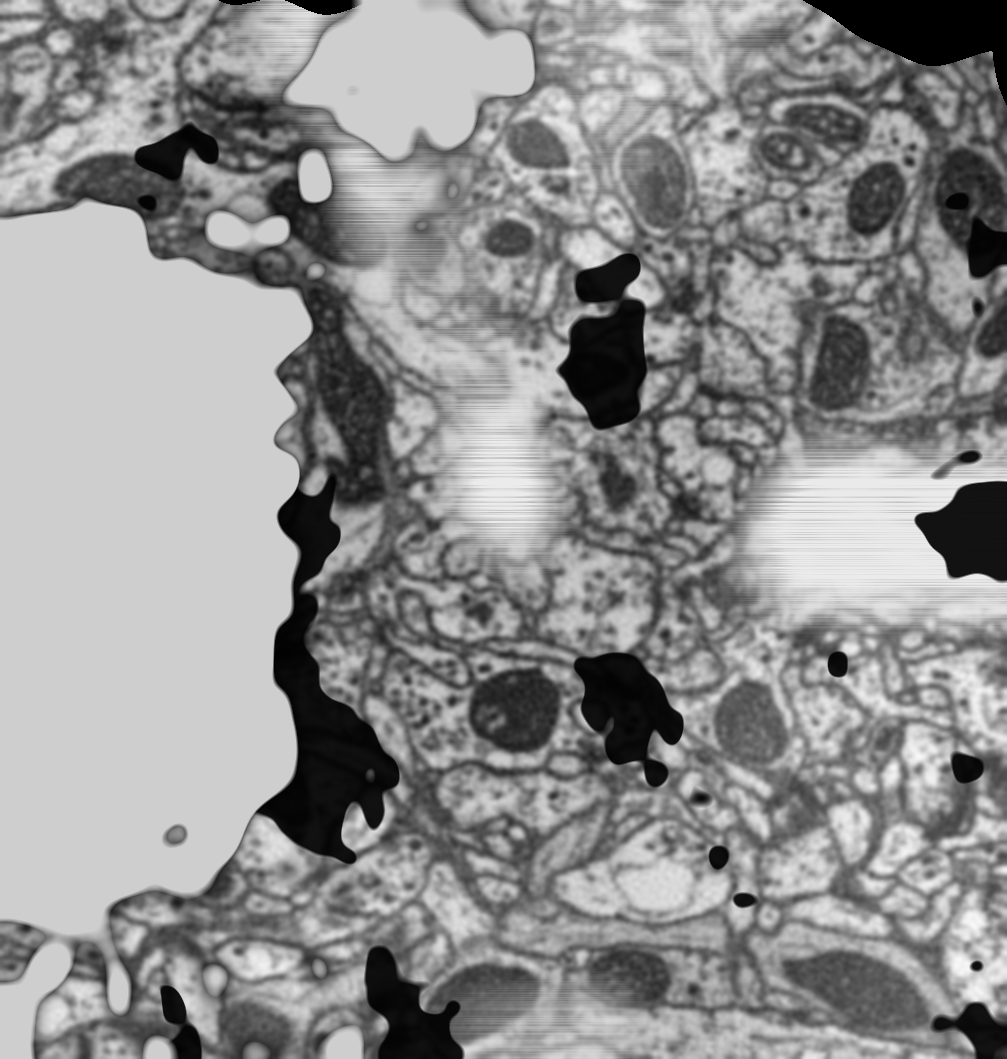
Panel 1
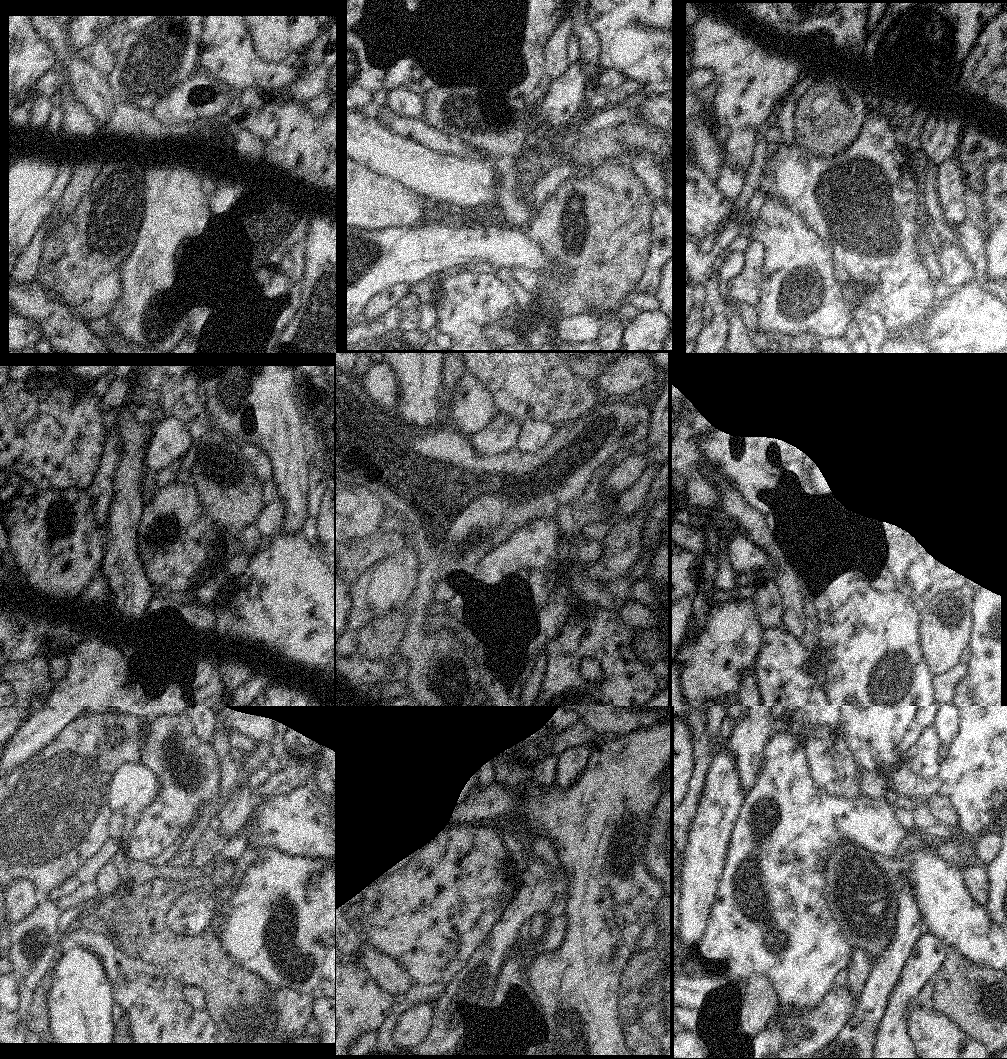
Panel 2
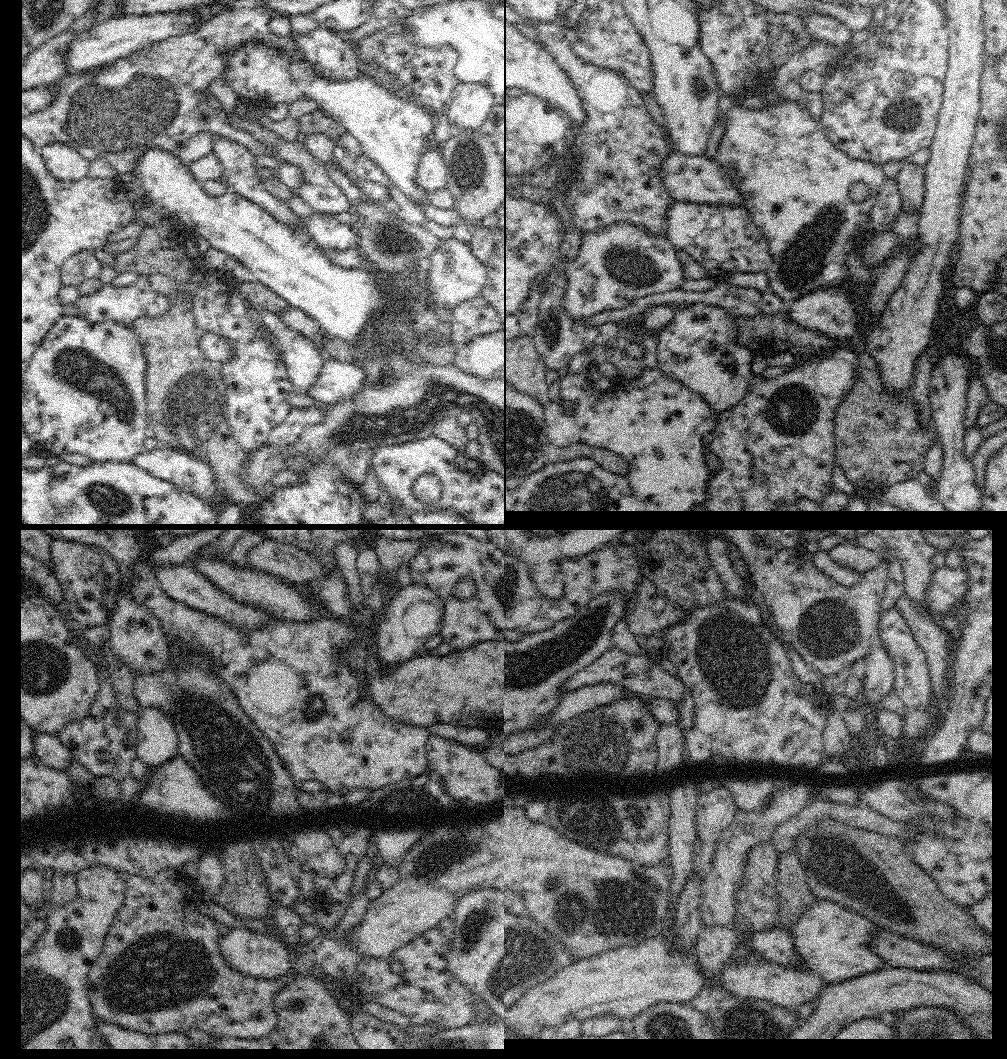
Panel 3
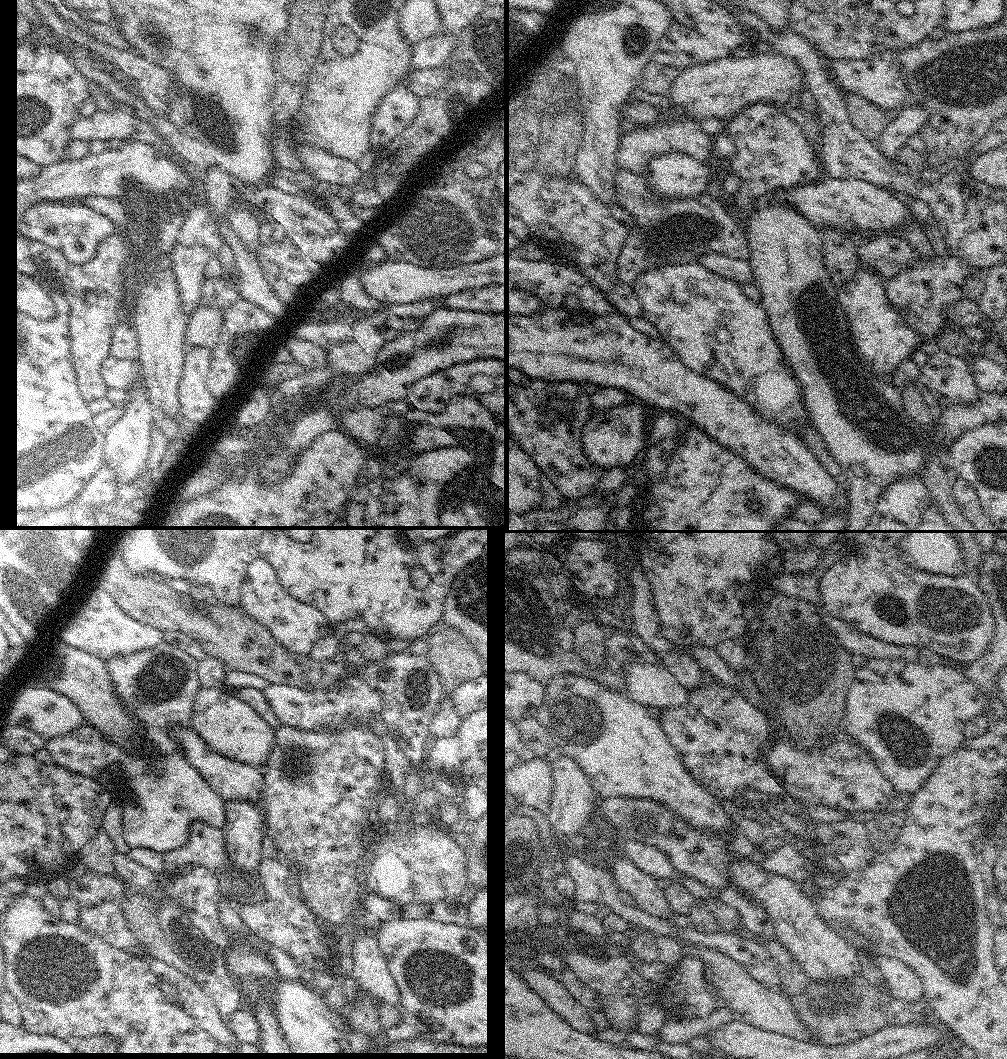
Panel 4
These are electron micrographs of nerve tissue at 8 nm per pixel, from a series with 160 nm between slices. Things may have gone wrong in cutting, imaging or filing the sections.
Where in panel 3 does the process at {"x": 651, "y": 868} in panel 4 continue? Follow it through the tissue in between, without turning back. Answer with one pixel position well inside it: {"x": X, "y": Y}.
{"x": 326, "y": 230}

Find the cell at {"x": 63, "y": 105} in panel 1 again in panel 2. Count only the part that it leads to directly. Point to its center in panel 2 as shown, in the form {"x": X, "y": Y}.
{"x": 570, "y": 765}

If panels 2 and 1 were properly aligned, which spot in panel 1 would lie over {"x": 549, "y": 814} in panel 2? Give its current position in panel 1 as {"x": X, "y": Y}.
{"x": 146, "y": 108}

